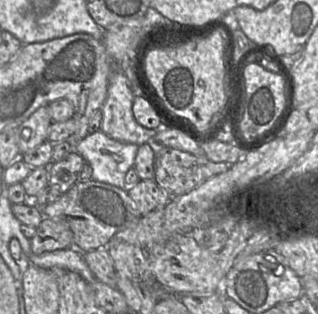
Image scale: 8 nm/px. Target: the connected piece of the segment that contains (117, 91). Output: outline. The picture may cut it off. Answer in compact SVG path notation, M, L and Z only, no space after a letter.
M114 65L109 77L107 96L100 109L100 130L124 143L141 145L154 142L157 130L143 127L134 118L132 106L135 96L126 75Z

